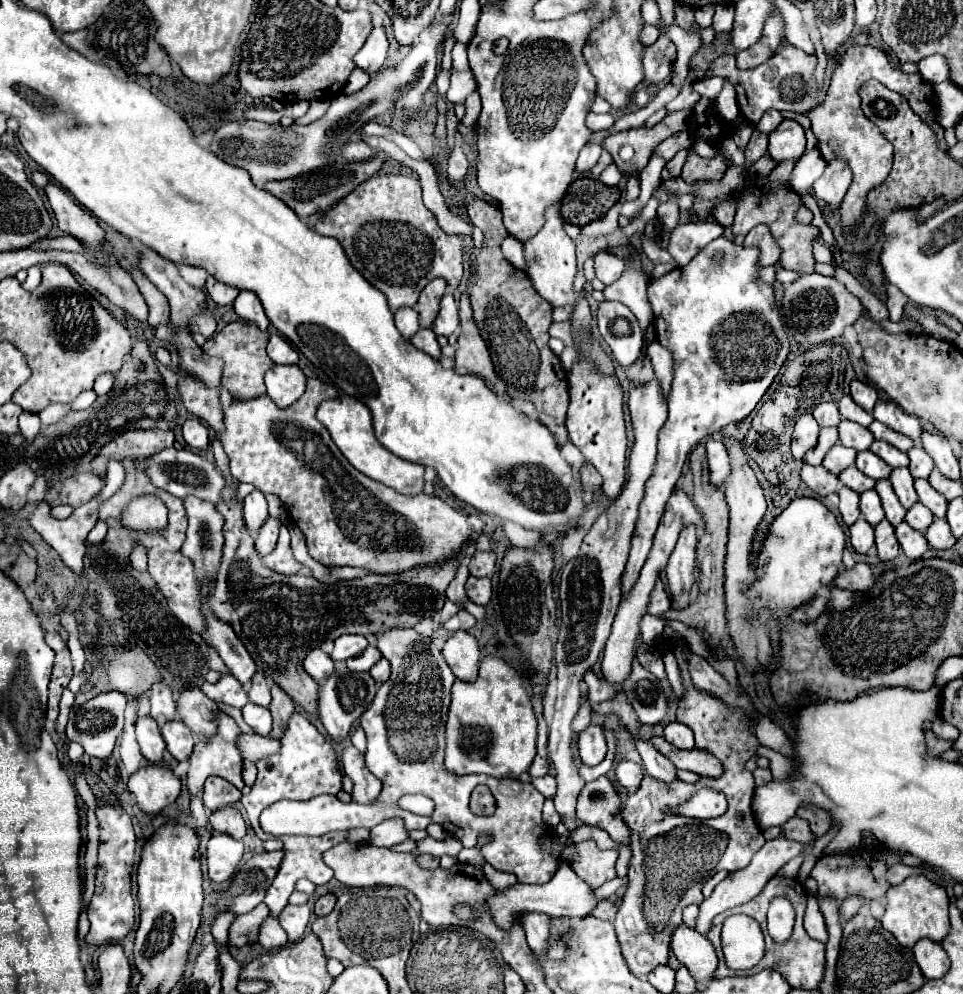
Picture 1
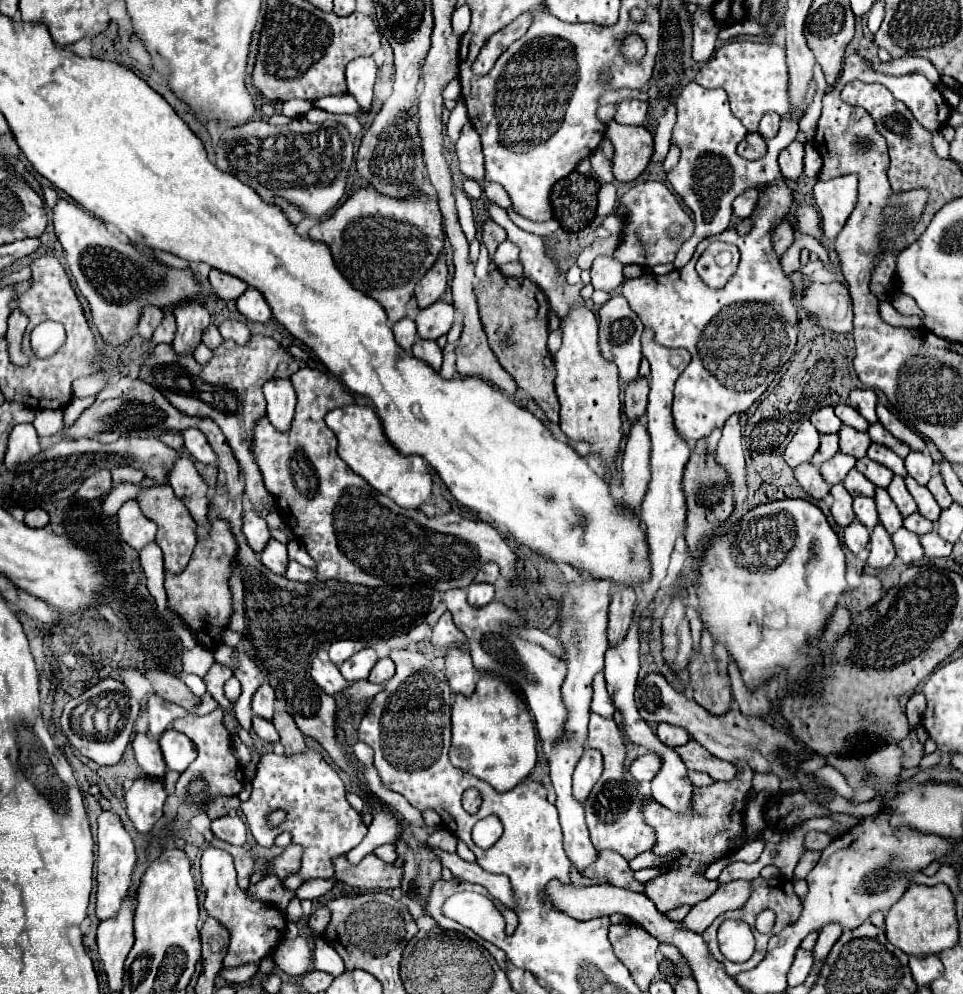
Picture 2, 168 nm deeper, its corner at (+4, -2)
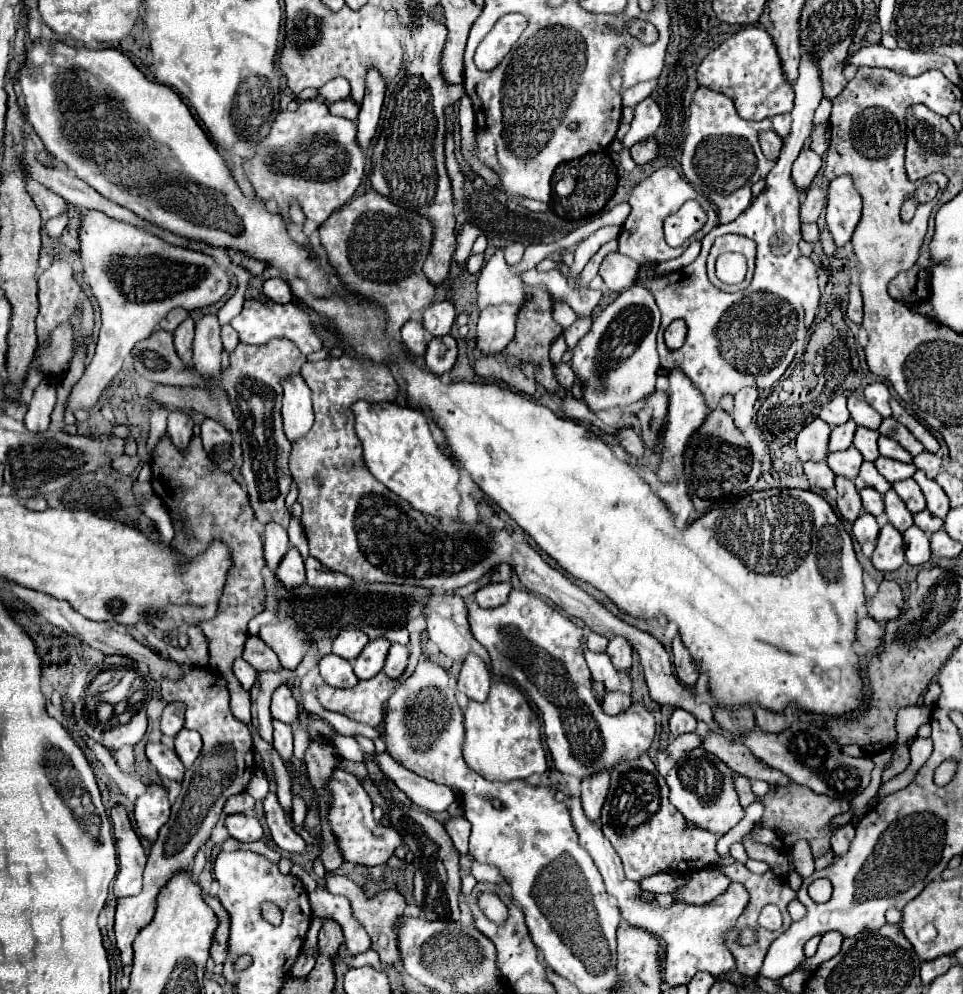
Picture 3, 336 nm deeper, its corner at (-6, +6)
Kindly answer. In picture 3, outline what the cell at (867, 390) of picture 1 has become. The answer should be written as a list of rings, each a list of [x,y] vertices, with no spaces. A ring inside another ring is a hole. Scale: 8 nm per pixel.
[[[873,382],[865,388],[865,400],[883,416],[891,416],[891,408],[889,408],[889,388],[883,382]]]

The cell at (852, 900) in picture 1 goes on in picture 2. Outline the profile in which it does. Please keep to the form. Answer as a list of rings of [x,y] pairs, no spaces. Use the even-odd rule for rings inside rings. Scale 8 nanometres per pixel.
[[[827,926],[825,930],[819,932],[817,944],[815,944],[815,948],[813,948],[813,960],[815,960],[815,962],[827,958],[827,954],[829,954],[831,948],[833,948],[833,944],[839,940],[841,932],[843,932],[843,930],[841,930],[839,926]]]

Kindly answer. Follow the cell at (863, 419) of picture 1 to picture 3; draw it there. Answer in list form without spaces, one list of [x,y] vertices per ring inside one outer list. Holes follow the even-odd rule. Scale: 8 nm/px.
[[[851,396],[851,398],[847,398],[847,406],[849,406],[851,418],[855,420],[857,426],[865,426],[865,428],[871,428],[871,430],[879,428],[883,418],[865,400],[857,400],[857,398]]]

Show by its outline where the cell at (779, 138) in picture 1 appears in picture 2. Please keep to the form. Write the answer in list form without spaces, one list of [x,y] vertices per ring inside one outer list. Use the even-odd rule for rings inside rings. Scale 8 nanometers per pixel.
[[[795,140],[785,150],[781,150],[779,166],[787,180],[797,180],[803,174],[803,144]]]

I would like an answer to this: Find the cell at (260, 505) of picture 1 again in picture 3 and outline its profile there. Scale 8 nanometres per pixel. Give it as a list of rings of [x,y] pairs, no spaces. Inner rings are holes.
[[[267,524],[261,532],[263,538],[263,550],[265,550],[265,560],[267,566],[271,570],[277,568],[277,564],[281,562],[281,558],[285,556],[285,552],[289,550],[289,538],[287,538],[287,530],[281,528],[279,524]]]

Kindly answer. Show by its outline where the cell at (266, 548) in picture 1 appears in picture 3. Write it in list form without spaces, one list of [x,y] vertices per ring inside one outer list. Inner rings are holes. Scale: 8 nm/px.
[[[291,548],[287,552],[287,558],[283,558],[283,562],[279,564],[279,570],[275,574],[283,582],[283,586],[289,590],[305,584],[305,566],[303,566],[303,558],[297,548]]]

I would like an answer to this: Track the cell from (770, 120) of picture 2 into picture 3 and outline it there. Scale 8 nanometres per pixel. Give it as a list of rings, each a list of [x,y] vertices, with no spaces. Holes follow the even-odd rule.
[[[789,114],[773,116],[771,122],[773,122],[773,130],[775,130],[781,138],[785,138],[785,136],[789,134],[789,130],[791,130],[791,116],[789,116]]]

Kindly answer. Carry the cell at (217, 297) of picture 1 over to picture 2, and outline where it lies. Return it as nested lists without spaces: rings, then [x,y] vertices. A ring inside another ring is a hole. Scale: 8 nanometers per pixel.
[[[217,268],[211,270],[209,282],[211,282],[215,294],[217,294],[221,300],[237,300],[237,298],[249,288],[249,284],[243,282],[241,278],[231,276],[231,274],[227,274],[227,272],[221,272],[221,270],[217,270]]]

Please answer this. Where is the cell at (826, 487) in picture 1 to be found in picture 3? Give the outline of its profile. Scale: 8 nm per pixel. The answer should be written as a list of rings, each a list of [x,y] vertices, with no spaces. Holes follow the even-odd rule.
[[[819,460],[819,462],[805,462],[803,464],[803,470],[811,482],[811,486],[817,486],[821,490],[827,490],[827,488],[833,488],[835,484],[835,474],[831,472],[831,468],[827,466],[825,460]]]

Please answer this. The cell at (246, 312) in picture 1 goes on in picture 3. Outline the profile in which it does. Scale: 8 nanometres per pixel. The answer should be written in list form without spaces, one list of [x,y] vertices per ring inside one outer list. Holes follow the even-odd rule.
[[[269,278],[263,282],[263,296],[275,304],[287,304],[293,300],[291,288],[283,278]]]

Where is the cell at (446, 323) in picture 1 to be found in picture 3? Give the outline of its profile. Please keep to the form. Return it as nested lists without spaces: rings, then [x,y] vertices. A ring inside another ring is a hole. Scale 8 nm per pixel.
[[[449,300],[435,302],[423,312],[423,326],[431,336],[445,336],[449,334],[453,322],[457,318],[455,306]]]

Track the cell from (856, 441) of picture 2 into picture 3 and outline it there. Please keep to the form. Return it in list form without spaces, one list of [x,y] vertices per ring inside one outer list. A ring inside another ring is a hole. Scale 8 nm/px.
[[[859,426],[857,432],[855,432],[853,446],[863,454],[865,460],[875,462],[875,460],[879,458],[877,438],[879,438],[879,432],[877,432],[877,430],[871,430],[871,428],[863,428],[863,426]]]

